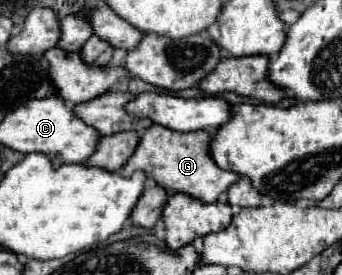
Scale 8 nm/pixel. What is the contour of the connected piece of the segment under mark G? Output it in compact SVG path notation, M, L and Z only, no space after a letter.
M151 125L145 129L143 137L139 139L139 145L131 159L123 165L123 175L131 175L131 171L145 171L147 179L153 179L159 187L163 187L169 195L171 193L187 193L193 199L199 199L203 203L217 201L229 185L239 181L239 175L233 175L231 171L219 169L211 155L209 155L209 139L211 133L207 131L195 131L195 133L179 133L169 131L161 125Z

